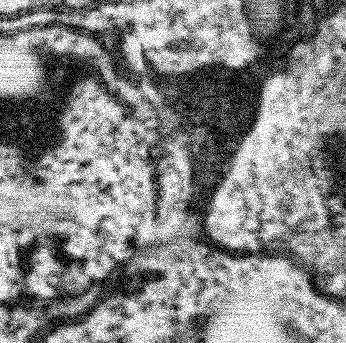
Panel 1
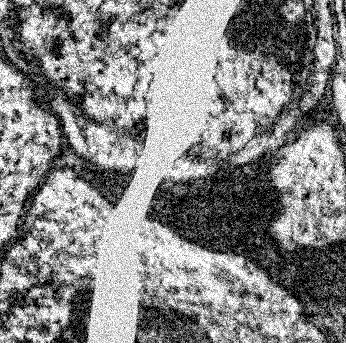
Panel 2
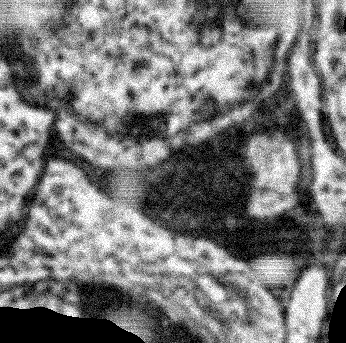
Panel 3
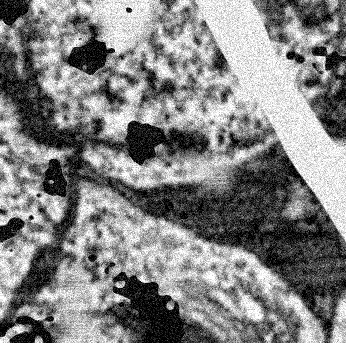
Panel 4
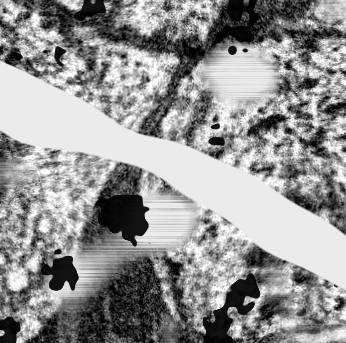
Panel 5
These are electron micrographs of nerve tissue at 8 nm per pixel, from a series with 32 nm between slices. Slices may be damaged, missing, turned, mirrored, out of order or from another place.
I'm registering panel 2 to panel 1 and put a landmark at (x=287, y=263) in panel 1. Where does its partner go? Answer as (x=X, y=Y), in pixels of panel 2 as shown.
(x=11, y=239)

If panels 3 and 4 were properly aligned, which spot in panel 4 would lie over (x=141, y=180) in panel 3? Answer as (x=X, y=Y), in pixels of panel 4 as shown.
(x=183, y=194)

